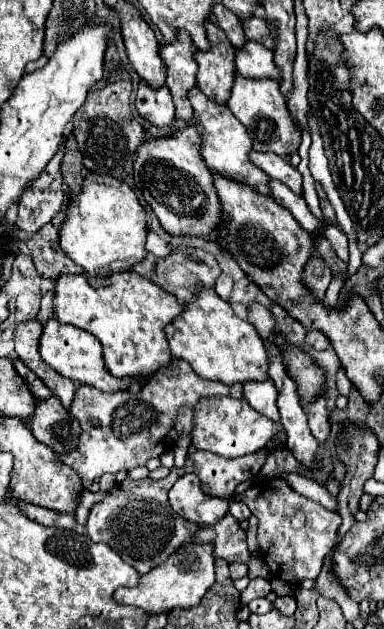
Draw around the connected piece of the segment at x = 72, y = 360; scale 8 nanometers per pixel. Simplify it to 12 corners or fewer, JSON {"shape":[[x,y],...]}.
{"shape":[[51,318],[41,358],[61,376],[103,392],[127,390],[103,366],[95,336]]}

